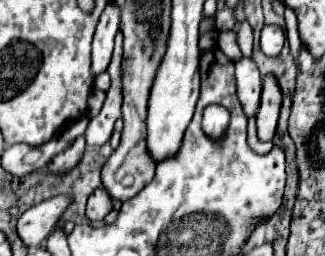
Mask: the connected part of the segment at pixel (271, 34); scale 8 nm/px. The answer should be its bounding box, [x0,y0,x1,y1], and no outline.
[261,24,285,56]

